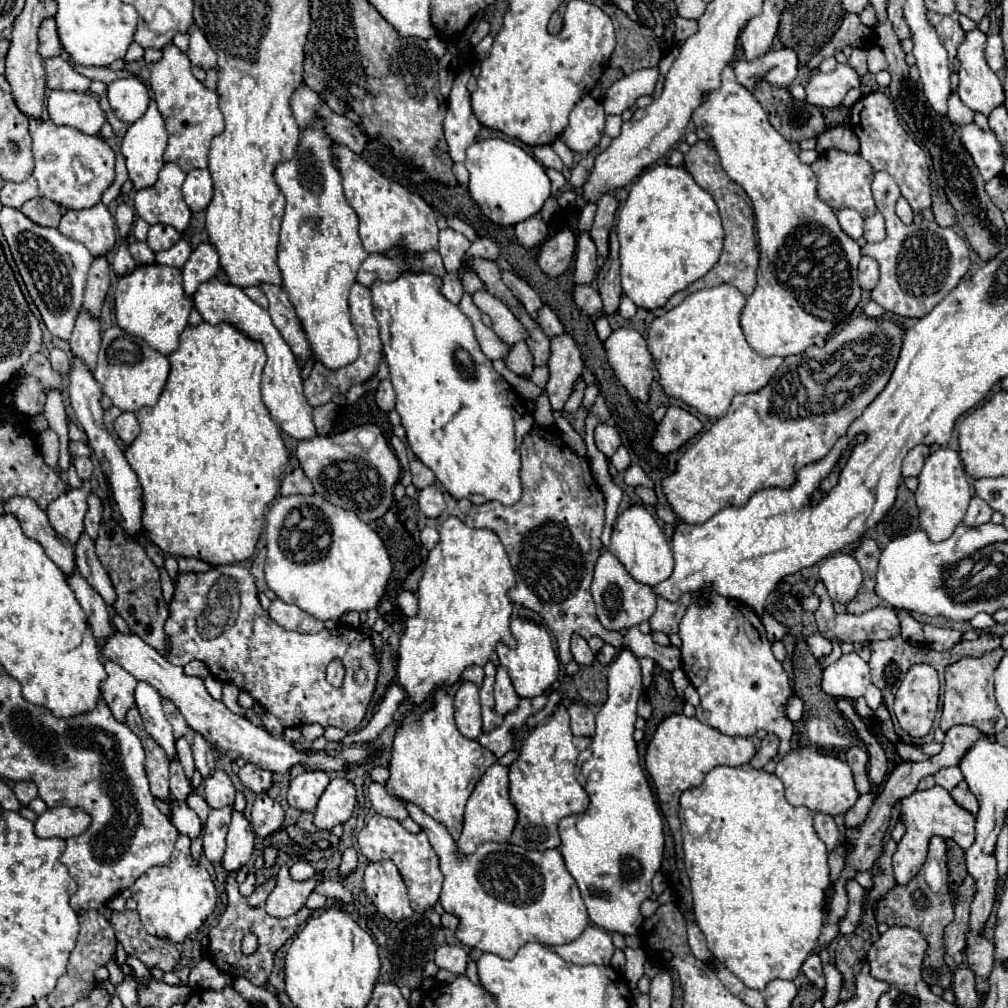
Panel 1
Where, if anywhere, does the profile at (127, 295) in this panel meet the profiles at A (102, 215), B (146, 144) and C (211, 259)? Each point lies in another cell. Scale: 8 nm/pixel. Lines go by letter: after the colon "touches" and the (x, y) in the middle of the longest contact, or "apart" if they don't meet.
A: apart
B: apart
C: touches (183, 286)

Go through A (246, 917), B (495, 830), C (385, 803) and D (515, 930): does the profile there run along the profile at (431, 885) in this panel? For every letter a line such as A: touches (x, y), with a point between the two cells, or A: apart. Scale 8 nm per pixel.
A: apart
B: apart
C: touches (388, 817)
D: touches (439, 861)

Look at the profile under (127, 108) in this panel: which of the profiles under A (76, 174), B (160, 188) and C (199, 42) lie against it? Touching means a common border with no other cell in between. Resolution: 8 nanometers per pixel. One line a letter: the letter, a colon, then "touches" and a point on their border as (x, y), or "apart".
A: apart
B: apart
C: apart

